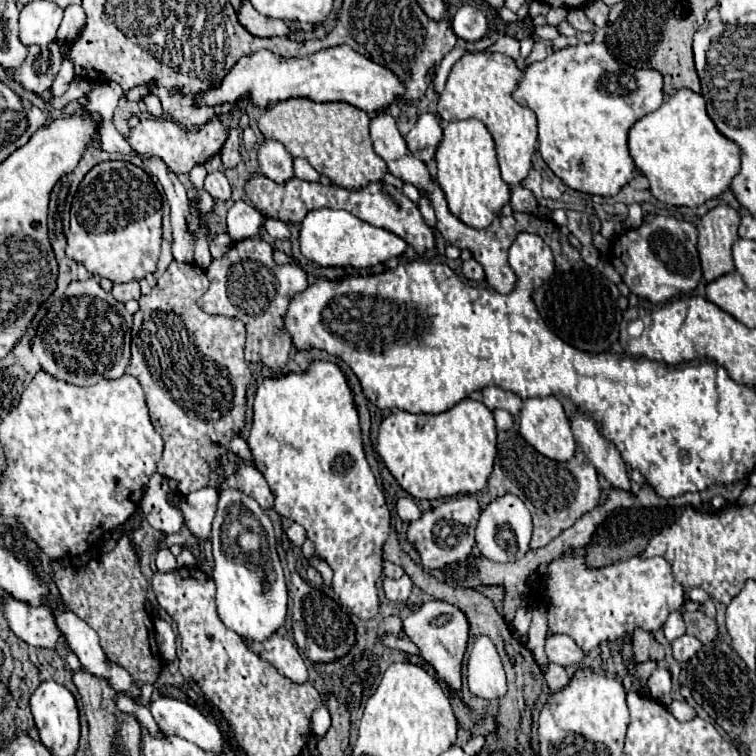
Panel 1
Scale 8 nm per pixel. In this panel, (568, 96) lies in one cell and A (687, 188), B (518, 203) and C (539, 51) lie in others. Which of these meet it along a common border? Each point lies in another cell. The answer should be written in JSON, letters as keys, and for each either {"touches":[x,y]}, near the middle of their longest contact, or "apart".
{"A":{"touches":[629,131]},"B":"apart","C":{"touches":[537,61]}}

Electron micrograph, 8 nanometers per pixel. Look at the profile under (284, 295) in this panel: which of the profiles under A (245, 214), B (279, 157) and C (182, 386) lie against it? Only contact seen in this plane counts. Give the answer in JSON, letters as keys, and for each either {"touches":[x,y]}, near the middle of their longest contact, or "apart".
{"A":{"touches":[246,238]},"B":"apart","C":{"touches":[225,316]}}

